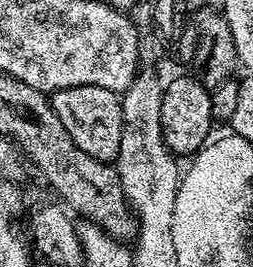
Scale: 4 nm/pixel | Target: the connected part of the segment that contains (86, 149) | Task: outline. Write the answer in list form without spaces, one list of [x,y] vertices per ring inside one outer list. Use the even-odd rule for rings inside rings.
[[[85,84],[79,87],[58,89],[50,94],[49,98],[50,105],[77,149],[93,159],[112,164],[119,153],[122,137],[122,98],[120,94],[108,91],[105,87]]]

